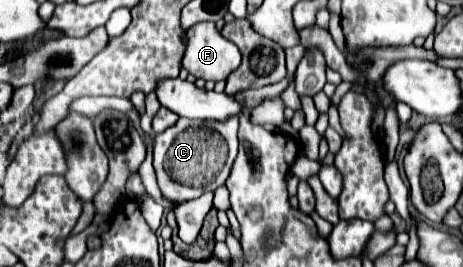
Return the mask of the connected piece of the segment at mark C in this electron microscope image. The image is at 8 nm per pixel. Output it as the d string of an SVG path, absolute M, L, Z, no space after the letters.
M238 117L225 123L179 119L167 131L157 133L153 139L153 167L161 195L169 201L191 201L224 185L238 153L238 128Z

